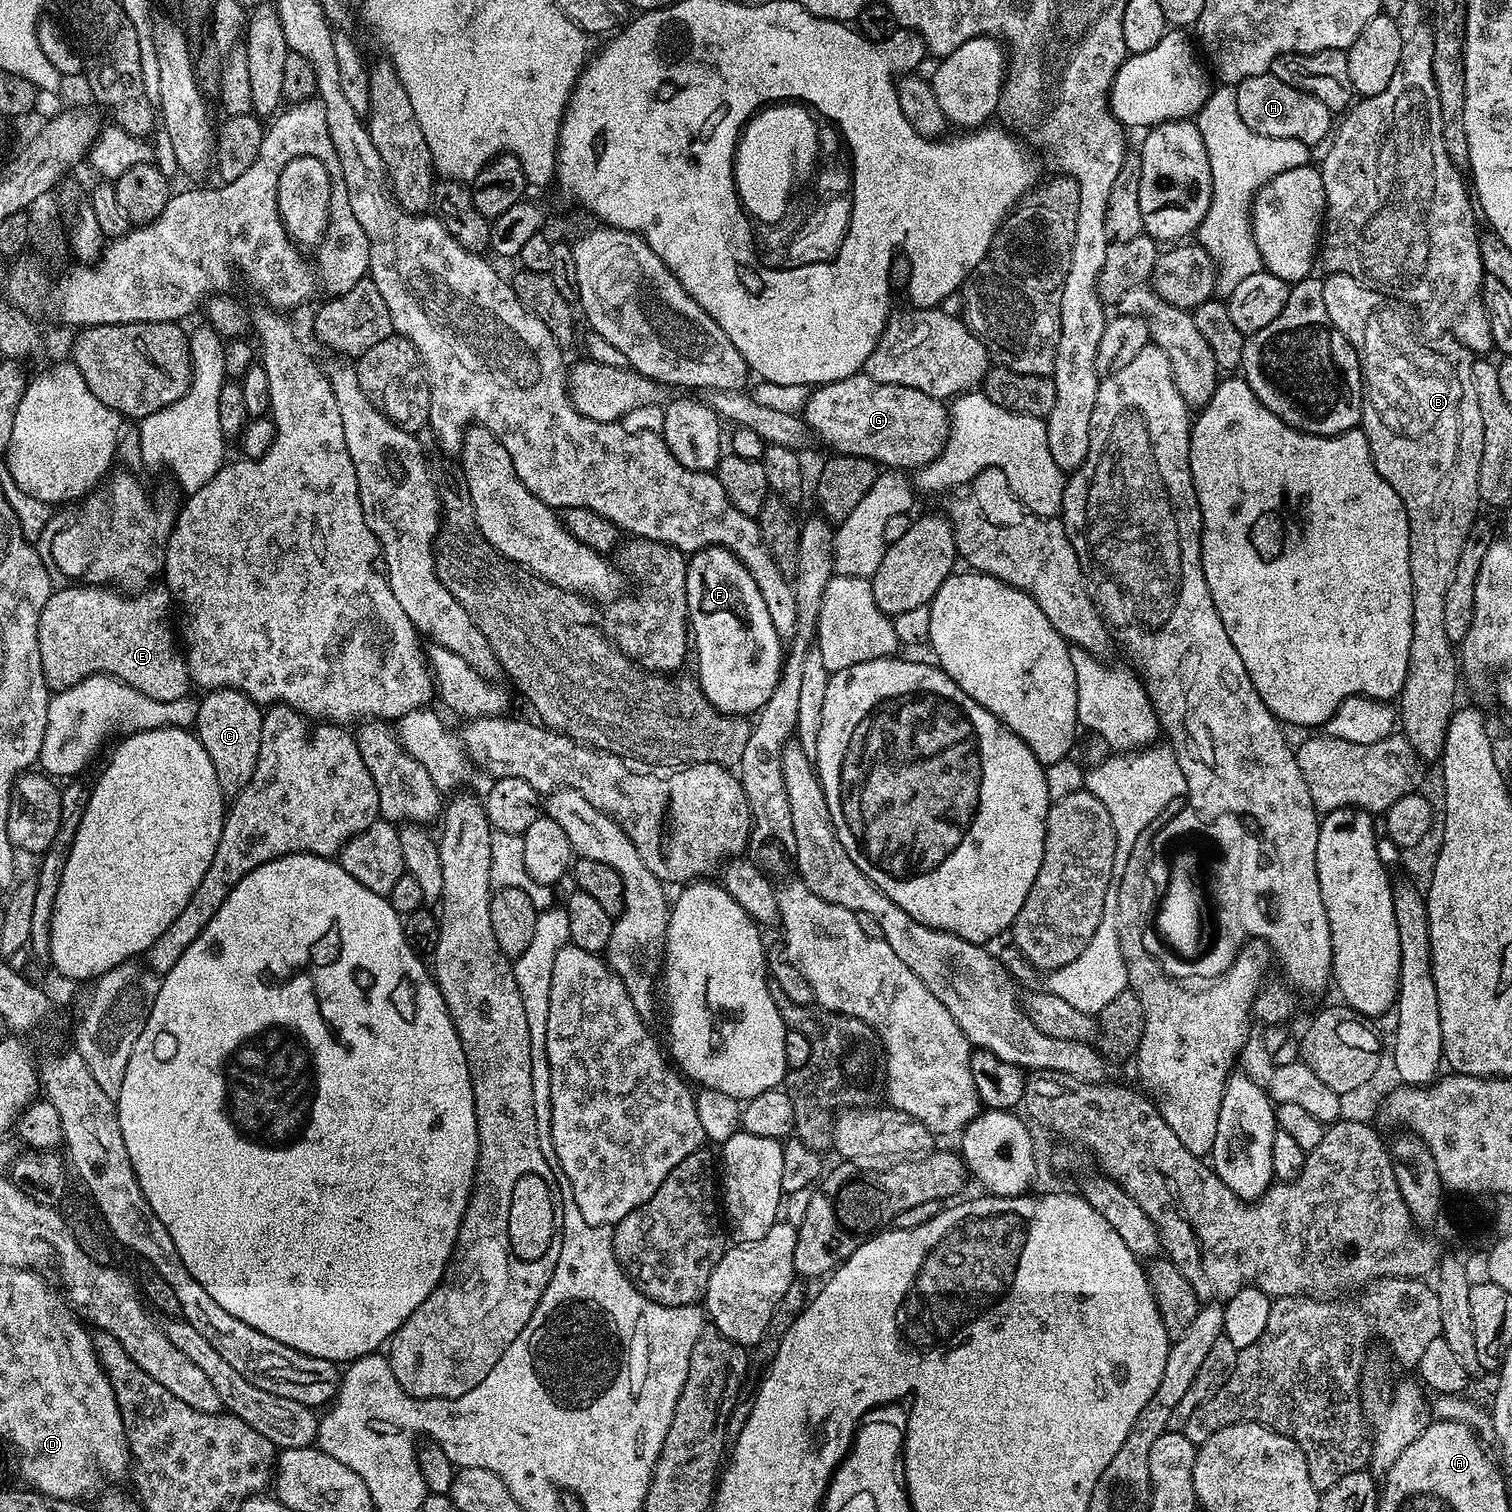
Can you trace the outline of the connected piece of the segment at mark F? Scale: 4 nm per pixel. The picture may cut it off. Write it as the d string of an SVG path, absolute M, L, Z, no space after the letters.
M703 548L701 552L691 553L687 562L688 623L690 636L694 641L694 660L696 656L697 668L695 671L698 673L700 688L720 712L742 717L747 717L748 712L759 713L770 694L774 694L774 686L780 677L786 652L782 647L780 635L774 630L774 622L770 622L766 602L758 590L758 582L750 578L747 566L725 548Z

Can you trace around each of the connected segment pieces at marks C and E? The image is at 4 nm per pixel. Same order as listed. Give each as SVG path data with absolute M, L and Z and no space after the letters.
M213 688L196 710L194 731L202 742L210 762L214 762L214 774L218 774L218 786L222 786L225 797L235 798L254 778L254 766L258 766L258 750L262 738L264 712L246 694L234 688Z
M68 586L72 588L57 587L51 598L42 606L42 618L38 618L38 654L42 654L42 674L46 678L49 689L59 690L69 688L91 676L116 676L123 684L129 684L134 690L154 698L158 702L174 702L183 700L189 695L190 677L188 675L188 661L185 653L176 645L176 636L172 633L172 608L174 612L174 597L167 587L149 586L135 594L125 594L112 586Z

